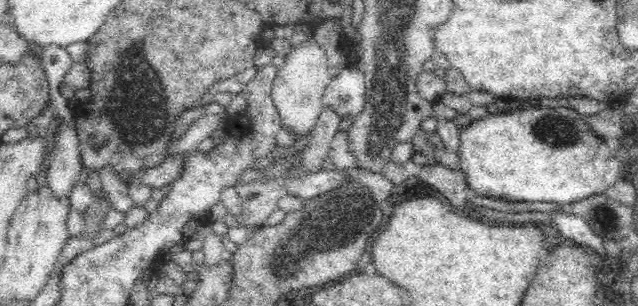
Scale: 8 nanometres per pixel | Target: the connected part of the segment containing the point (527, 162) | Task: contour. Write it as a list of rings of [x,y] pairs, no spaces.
[[[525,108],[517,111],[491,112],[487,117],[479,118],[464,126],[459,134],[459,170],[464,174],[466,185],[476,195],[484,195],[485,197],[495,197],[495,199],[503,199],[503,201],[548,201],[558,203],[568,207],[573,201],[603,193],[606,189],[613,185],[619,178],[620,168],[620,152],[606,146],[606,142],[589,129],[581,120],[580,114],[574,109],[551,108]]]

